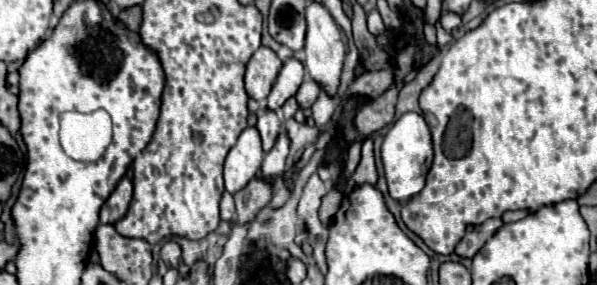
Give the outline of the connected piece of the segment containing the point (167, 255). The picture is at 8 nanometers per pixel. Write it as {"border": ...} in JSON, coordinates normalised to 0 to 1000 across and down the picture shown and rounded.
{"border":[[[281,842],[281,849],[268,870],[268,905],[278,919],[281,940],[298,940],[302,898],[305,898],[305,877],[302,877],[302,863],[298,863],[291,842]]]}

